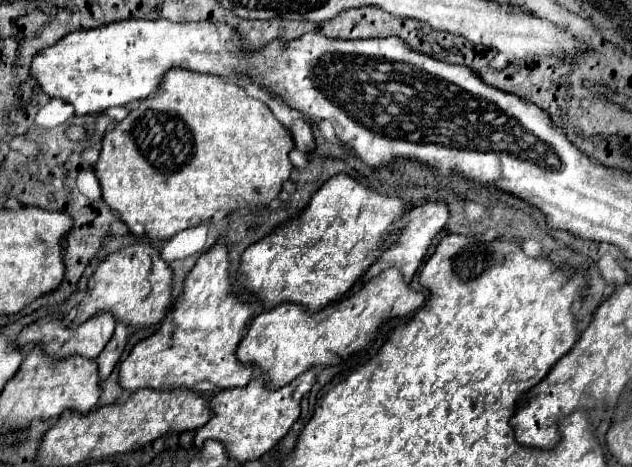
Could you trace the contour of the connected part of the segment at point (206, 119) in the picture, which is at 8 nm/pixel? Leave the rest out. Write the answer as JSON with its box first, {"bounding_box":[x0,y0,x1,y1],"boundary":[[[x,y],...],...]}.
{"bounding_box":[93,69,293,239],"boundary":[[[169,69],[163,75],[157,93],[139,101],[137,109],[131,109],[129,115],[123,121],[115,123],[115,127],[105,133],[103,143],[101,143],[101,155],[99,155],[99,161],[95,163],[93,171],[99,179],[103,201],[119,215],[119,219],[129,227],[129,231],[135,237],[147,235],[147,237],[153,237],[153,239],[171,239],[179,231],[183,231],[187,227],[195,227],[195,225],[211,219],[219,209],[229,213],[229,211],[237,211],[237,209],[257,209],[257,207],[269,205],[269,201],[279,195],[281,183],[289,179],[289,173],[293,169],[293,165],[287,157],[291,149],[293,149],[291,133],[273,117],[273,113],[269,111],[269,107],[265,103],[261,103],[259,99],[249,97],[241,87],[237,87],[233,83],[225,83],[217,75],[193,73],[193,71],[187,71],[187,69]]]}

